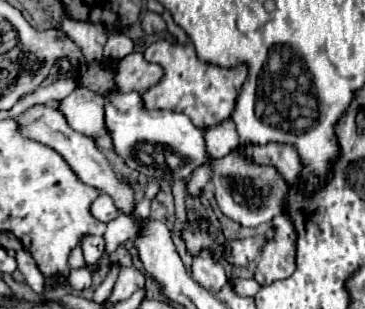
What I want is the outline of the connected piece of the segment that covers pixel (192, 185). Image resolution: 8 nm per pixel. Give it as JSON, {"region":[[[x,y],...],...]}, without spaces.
{"region":[[[208,165],[198,167],[188,179],[186,179],[186,193],[190,197],[200,197],[204,193],[204,189],[210,185],[212,179],[212,169]]]}

